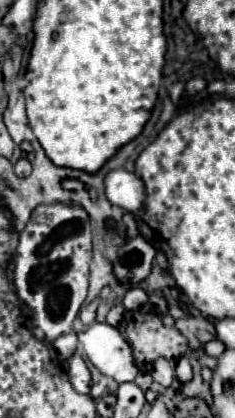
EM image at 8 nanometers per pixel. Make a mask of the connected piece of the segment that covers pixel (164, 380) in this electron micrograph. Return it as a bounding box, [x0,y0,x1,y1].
[152,359,176,389]

